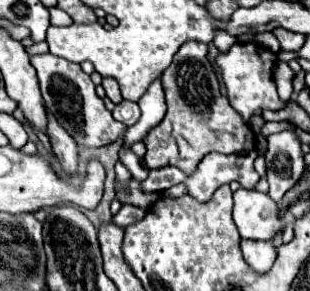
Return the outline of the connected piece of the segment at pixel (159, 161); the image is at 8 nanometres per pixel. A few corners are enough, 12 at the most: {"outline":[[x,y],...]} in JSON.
{"outline":[[205,43],[163,71],[167,115],[143,137],[147,169],[191,173],[257,139],[221,95]]}

